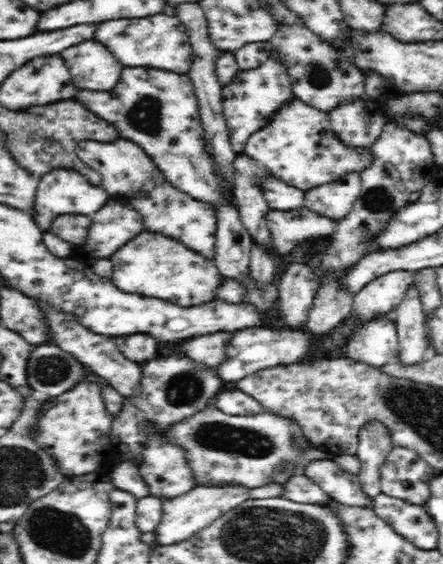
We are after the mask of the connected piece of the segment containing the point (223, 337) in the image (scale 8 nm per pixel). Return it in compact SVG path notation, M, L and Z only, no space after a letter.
M216 332L204 336L191 337L178 346L178 354L187 356L194 362L199 362L202 366L212 366L216 368L224 359L226 346L230 340L230 332Z

